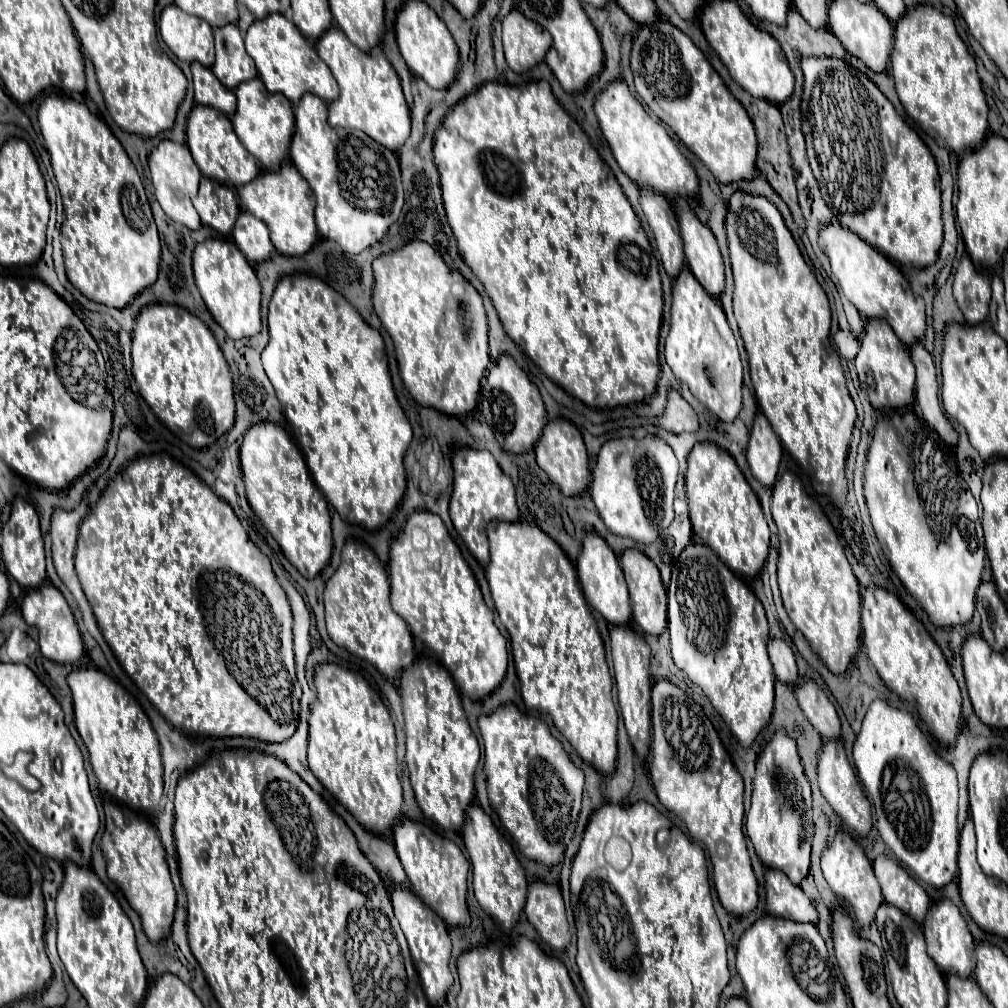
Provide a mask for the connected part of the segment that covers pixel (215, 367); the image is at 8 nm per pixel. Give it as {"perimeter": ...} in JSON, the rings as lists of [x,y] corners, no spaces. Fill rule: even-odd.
{"perimeter":[[[148,305],[136,315],[132,331],[132,373],[140,387],[140,395],[152,407],[152,411],[172,429],[184,443],[194,449],[204,449],[216,443],[224,433],[234,425],[234,395],[232,395],[232,377],[228,363],[218,347],[210,329],[188,313],[184,307],[176,305]]]}

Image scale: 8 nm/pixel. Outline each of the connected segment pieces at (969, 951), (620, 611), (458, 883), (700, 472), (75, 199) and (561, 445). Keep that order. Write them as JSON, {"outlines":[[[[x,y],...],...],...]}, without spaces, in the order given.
{"outlines":[[[[942,899],[936,901],[930,911],[928,917],[922,925],[924,937],[926,937],[926,945],[928,945],[928,955],[934,959],[934,963],[938,965],[938,969],[942,973],[958,973],[960,977],[970,977],[972,969],[976,965],[976,955],[974,955],[974,937],[962,917],[962,913],[958,911],[958,907],[950,901],[950,899]]],[[[588,531],[584,541],[582,541],[582,551],[576,563],[578,569],[578,579],[584,591],[586,601],[604,615],[604,619],[608,623],[614,625],[626,625],[630,621],[630,597],[628,597],[628,587],[624,581],[624,573],[620,569],[620,563],[614,555],[614,551],[610,549],[610,545],[596,533],[596,531]]],[[[400,819],[394,827],[394,847],[404,865],[404,871],[412,883],[412,891],[448,925],[468,925],[466,893],[468,893],[468,871],[470,863],[462,855],[460,847],[444,837],[438,837],[430,827]]],[[[696,443],[688,455],[686,495],[692,529],[702,543],[716,551],[736,575],[746,579],[756,577],[768,559],[770,529],[760,501],[738,469],[734,457],[714,443]]],[[[50,95],[42,101],[38,109],[38,123],[64,203],[60,243],[66,275],[70,283],[88,299],[122,309],[140,291],[156,283],[160,267],[160,237],[136,165],[130,161],[124,147],[112,135],[108,125],[92,115],[84,103],[62,95]]],[[[554,419],[544,427],[544,433],[536,445],[536,461],[540,469],[548,473],[552,483],[558,485],[564,495],[578,495],[590,483],[590,465],[588,465],[588,453],[582,433],[574,423],[566,419]]]]}

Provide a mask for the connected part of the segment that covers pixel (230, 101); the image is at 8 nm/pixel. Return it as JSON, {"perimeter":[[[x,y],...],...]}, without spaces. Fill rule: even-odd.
{"perimeter":[[[192,63],[192,75],[194,75],[196,103],[214,107],[226,115],[232,115],[232,111],[236,111],[234,91],[222,85],[208,67],[200,63]]]}

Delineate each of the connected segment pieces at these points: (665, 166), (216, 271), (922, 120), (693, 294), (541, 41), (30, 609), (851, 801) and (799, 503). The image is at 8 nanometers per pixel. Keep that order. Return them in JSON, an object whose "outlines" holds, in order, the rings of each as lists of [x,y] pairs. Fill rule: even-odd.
{"outlines":[[[[624,79],[612,81],[600,97],[594,101],[594,113],[598,117],[600,129],[620,165],[620,169],[638,185],[648,185],[656,193],[666,197],[694,197],[698,191],[698,177],[688,163],[688,159],[680,153],[676,143],[670,139],[666,129],[654,121],[648,111],[640,105],[638,99],[632,97]]],[[[206,239],[198,243],[194,249],[194,277],[208,311],[232,339],[250,339],[260,333],[260,283],[234,243],[222,239]]],[[[918,5],[904,13],[896,21],[894,31],[894,51],[892,51],[892,77],[896,83],[898,97],[906,113],[926,131],[938,145],[952,151],[964,151],[980,147],[988,131],[988,105],[984,99],[982,83],[976,73],[976,61],[968,53],[964,41],[956,33],[952,17],[946,17],[932,5]]],[[[688,267],[674,279],[672,319],[666,337],[666,363],[676,379],[692,391],[718,419],[732,423],[742,409],[742,363],[722,305],[696,281]]],[[[510,11],[502,21],[502,43],[506,47],[506,61],[512,71],[524,73],[536,63],[544,61],[552,45],[552,37],[542,25],[526,19],[520,11]]],[[[44,583],[38,589],[32,589],[22,603],[22,617],[28,625],[36,627],[40,631],[40,649],[42,655],[54,663],[74,663],[82,657],[84,645],[82,645],[82,635],[78,631],[76,619],[64,599],[64,595],[52,585]]],[[[824,741],[820,755],[818,755],[818,781],[820,781],[822,795],[832,805],[832,809],[838,813],[838,817],[850,829],[854,829],[858,835],[866,837],[872,829],[872,809],[870,809],[866,793],[846,757],[846,749],[844,749],[842,741]]],[[[784,473],[772,487],[772,517],[780,537],[780,561],[778,561],[778,585],[782,601],[790,621],[806,637],[812,649],[822,657],[828,669],[836,675],[844,673],[852,663],[860,647],[860,585],[852,573],[846,553],[824,515],[822,507],[806,493],[804,485],[794,473]]]]}

